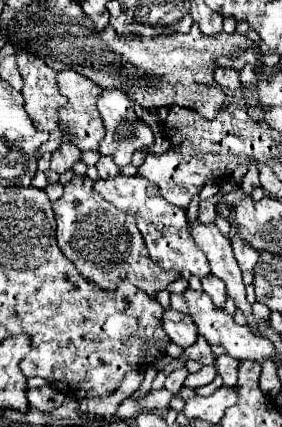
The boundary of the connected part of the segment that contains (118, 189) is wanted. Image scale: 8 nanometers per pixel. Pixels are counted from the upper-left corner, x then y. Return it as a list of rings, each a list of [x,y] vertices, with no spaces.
[[[118,174],[110,180],[102,180],[98,178],[94,182],[94,192],[98,192],[102,198],[106,198],[108,202],[112,202],[116,208],[124,210],[126,216],[136,220],[136,226],[142,234],[142,238],[146,240],[150,258],[164,270],[178,270],[178,272],[190,272],[198,278],[204,278],[210,274],[208,262],[206,262],[206,254],[196,246],[194,238],[190,236],[190,228],[184,216],[184,210],[166,202],[158,190],[158,186],[150,184],[146,178],[142,176],[124,176]]]

